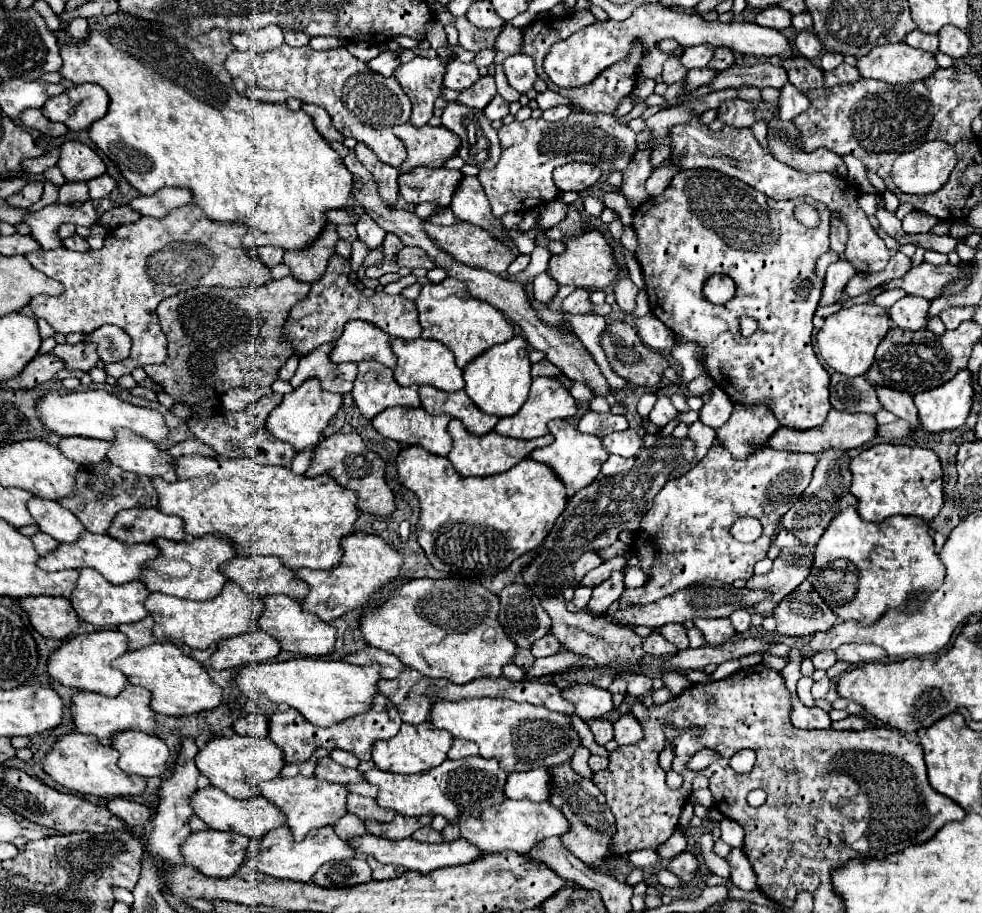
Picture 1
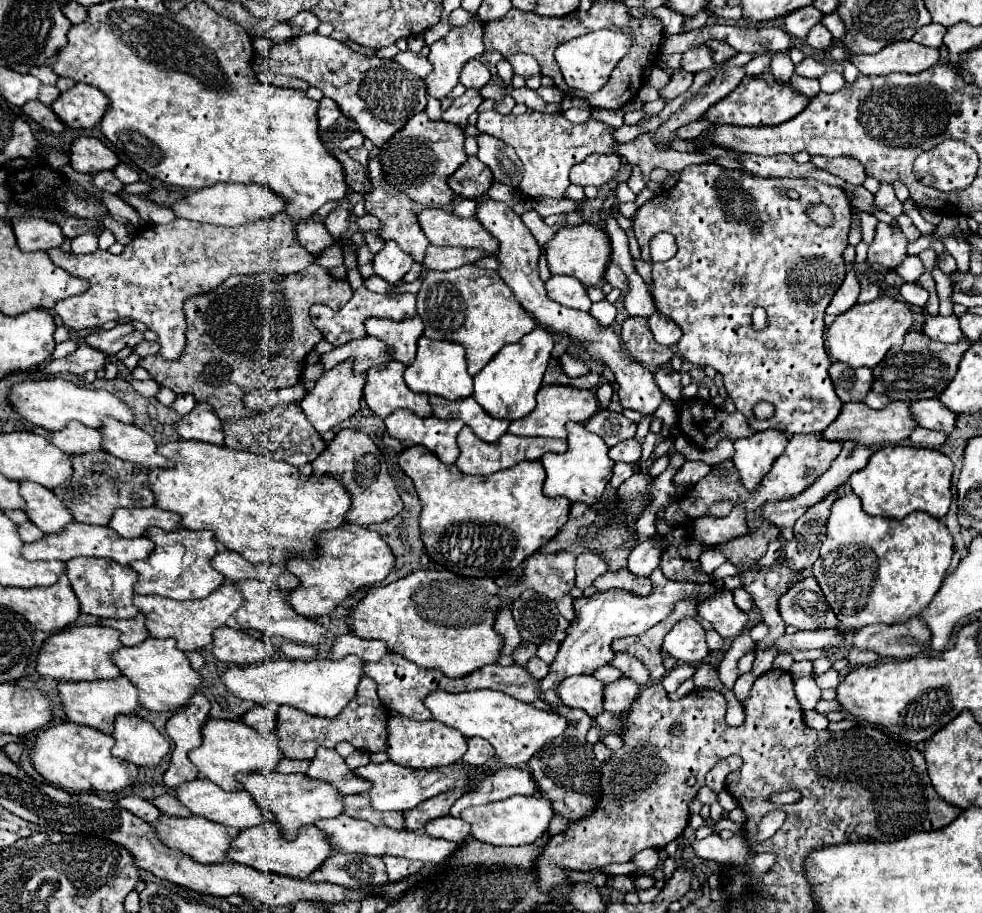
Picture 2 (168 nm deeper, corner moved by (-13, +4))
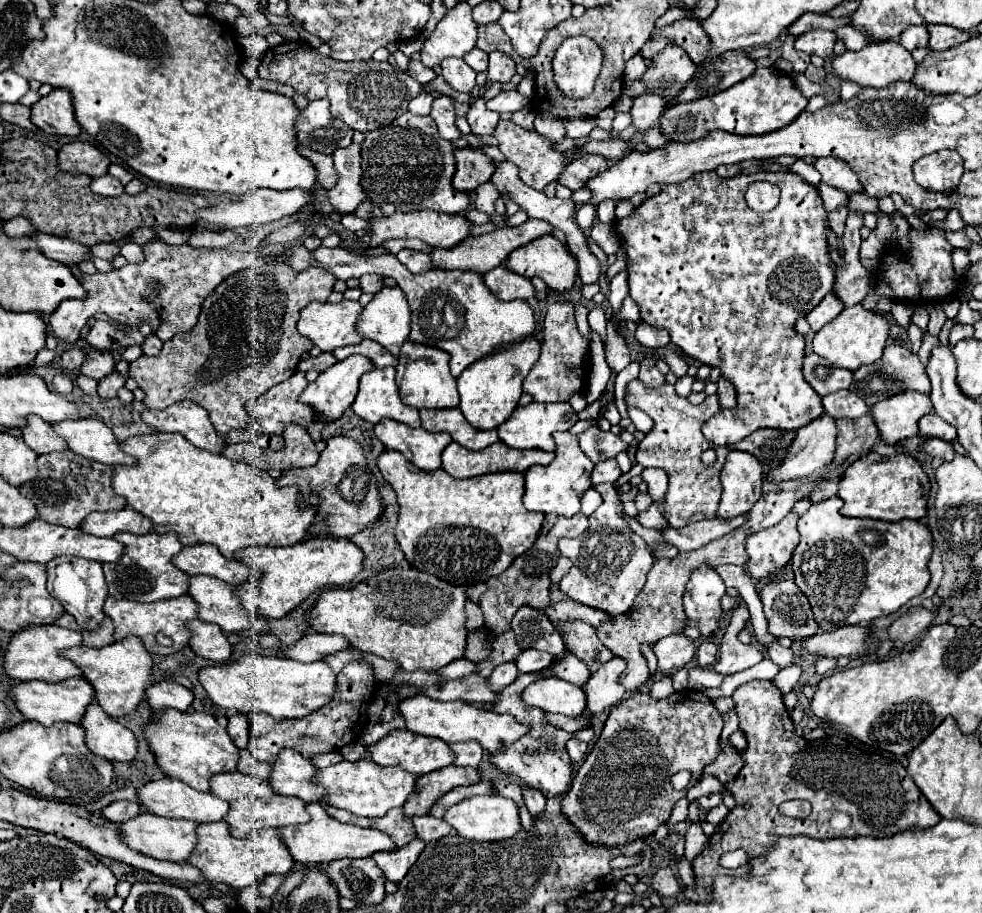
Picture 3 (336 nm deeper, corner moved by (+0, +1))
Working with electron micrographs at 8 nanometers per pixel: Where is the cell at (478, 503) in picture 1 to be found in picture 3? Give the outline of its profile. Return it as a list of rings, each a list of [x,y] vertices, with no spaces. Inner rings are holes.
[[[383,451],[379,457],[377,457],[377,467],[383,475],[383,479],[393,487],[393,491],[397,493],[397,503],[399,503],[399,519],[397,519],[397,525],[395,525],[395,541],[399,543],[401,551],[405,553],[405,559],[419,571],[425,571],[425,573],[431,573],[447,583],[453,583],[453,585],[475,585],[479,581],[487,581],[489,577],[493,575],[501,575],[513,559],[517,559],[521,553],[525,553],[537,539],[539,531],[541,531],[541,523],[543,523],[543,513],[533,513],[533,511],[525,511],[523,509],[523,503],[521,503],[521,497],[523,497],[523,473],[517,473],[517,471],[509,471],[509,473],[491,473],[491,475],[481,475],[481,477],[471,477],[471,479],[455,479],[451,475],[447,475],[443,469],[437,469],[437,471],[421,471],[417,469],[413,463],[409,463],[407,459],[403,459],[401,453],[397,451]]]

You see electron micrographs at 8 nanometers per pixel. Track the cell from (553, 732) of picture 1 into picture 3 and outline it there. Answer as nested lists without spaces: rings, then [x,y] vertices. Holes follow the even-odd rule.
[[[417,695],[411,699],[403,699],[399,705],[399,711],[405,719],[405,727],[411,733],[425,735],[425,737],[435,737],[445,743],[459,743],[467,739],[477,739],[485,751],[495,753],[503,747],[509,747],[519,739],[519,735],[527,733],[527,727],[521,723],[515,723],[511,715],[497,715],[493,711],[485,711],[481,707],[471,707],[463,701],[435,701],[427,695]]]

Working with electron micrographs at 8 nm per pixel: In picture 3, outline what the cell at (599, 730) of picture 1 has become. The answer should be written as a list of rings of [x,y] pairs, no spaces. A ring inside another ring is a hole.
[[[613,657],[605,665],[601,665],[597,673],[591,675],[585,693],[587,693],[587,709],[593,715],[617,705],[623,699],[625,687],[619,685],[617,679],[625,669],[627,661],[621,657]]]

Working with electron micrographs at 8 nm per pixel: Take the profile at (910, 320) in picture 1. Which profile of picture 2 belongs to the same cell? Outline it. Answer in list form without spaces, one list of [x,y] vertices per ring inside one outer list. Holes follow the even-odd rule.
[[[920,312],[922,316],[922,332],[930,336],[932,340],[940,342],[954,342],[962,336],[962,330],[958,326],[958,318],[952,316],[942,316],[942,314],[930,314],[930,312]]]

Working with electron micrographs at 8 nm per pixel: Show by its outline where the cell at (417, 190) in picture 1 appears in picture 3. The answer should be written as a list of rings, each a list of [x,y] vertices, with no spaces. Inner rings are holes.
[[[473,147],[455,149],[455,165],[457,171],[453,175],[453,187],[465,193],[487,183],[495,173],[495,163],[483,151]]]

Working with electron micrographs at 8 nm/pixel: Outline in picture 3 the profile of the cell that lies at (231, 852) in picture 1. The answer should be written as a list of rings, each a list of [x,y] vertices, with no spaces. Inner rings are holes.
[[[141,813],[129,821],[123,821],[119,825],[121,839],[137,853],[143,853],[147,857],[159,859],[159,861],[185,861],[191,851],[195,849],[195,827],[197,823],[193,821],[181,821],[181,819],[167,819],[167,817],[157,817],[153,813]]]

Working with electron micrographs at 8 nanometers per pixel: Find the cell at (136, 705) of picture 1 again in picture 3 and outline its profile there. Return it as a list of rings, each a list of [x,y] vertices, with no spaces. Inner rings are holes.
[[[69,677],[69,679],[59,681],[59,683],[47,683],[47,681],[13,683],[7,693],[15,701],[15,707],[27,719],[35,719],[41,725],[53,725],[57,721],[79,723],[87,705],[93,703],[93,687],[83,677]]]

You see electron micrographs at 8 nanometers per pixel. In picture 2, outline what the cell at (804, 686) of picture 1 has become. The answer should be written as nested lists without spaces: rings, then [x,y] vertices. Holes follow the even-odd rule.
[[[808,660],[794,662],[794,666],[790,668],[790,674],[792,674],[792,678],[800,678],[800,676],[810,676],[810,678],[814,678],[812,662],[808,662]]]

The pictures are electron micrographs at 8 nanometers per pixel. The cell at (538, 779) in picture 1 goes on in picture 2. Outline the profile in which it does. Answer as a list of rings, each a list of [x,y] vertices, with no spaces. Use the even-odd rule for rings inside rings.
[[[502,768],[502,770],[494,772],[484,784],[480,784],[480,788],[476,792],[460,796],[454,802],[454,806],[450,808],[450,816],[458,818],[460,812],[468,806],[504,800],[504,798],[516,796],[516,794],[524,794],[524,796],[538,794],[536,780],[532,778],[528,768]]]

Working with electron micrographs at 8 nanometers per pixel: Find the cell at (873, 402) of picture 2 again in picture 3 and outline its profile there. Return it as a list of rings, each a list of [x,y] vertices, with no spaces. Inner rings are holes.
[[[849,389],[837,391],[837,393],[829,393],[821,401],[823,401],[825,411],[835,419],[841,419],[841,417],[847,417],[847,419],[853,417],[855,419],[855,417],[867,413],[865,401],[859,395],[855,395],[853,391],[849,391]]]

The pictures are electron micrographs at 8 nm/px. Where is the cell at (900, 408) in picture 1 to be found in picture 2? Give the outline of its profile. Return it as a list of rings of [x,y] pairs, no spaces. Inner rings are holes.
[[[932,398],[932,400],[918,400],[910,404],[910,412],[916,420],[918,426],[928,428],[928,430],[938,430],[938,432],[946,432],[950,434],[954,430],[954,420],[956,414],[948,412],[940,400]]]

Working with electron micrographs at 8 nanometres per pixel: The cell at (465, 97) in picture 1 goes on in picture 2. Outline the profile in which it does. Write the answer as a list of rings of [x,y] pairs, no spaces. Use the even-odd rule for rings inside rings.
[[[468,88],[460,98],[456,98],[452,102],[452,106],[442,114],[442,120],[446,122],[452,122],[452,124],[458,124],[460,128],[466,126],[466,120],[472,112],[478,110],[478,106],[484,102],[480,90],[476,88]]]

